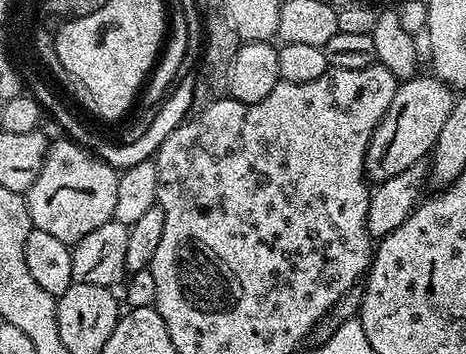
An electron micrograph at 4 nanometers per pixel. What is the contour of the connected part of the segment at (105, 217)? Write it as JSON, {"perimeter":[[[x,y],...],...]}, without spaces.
{"perimeter":[[[60,137],[57,143],[55,140],[49,146],[34,185],[26,193],[33,228],[51,233],[58,241],[69,245],[86,237],[86,233],[94,233],[98,225],[111,221],[114,204],[118,202],[118,171],[80,146],[67,137]]]}

